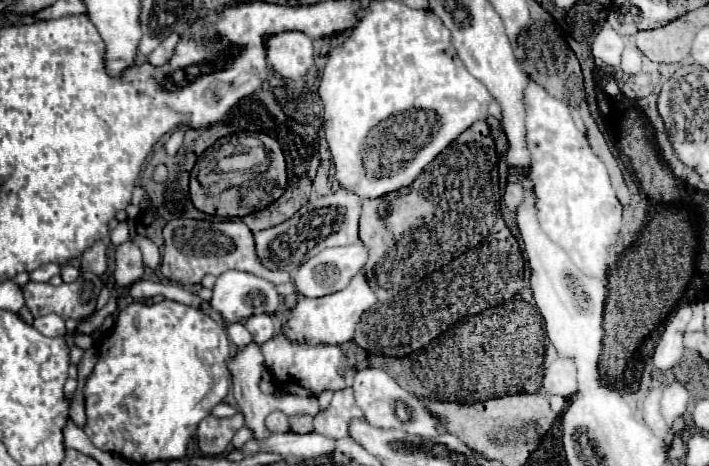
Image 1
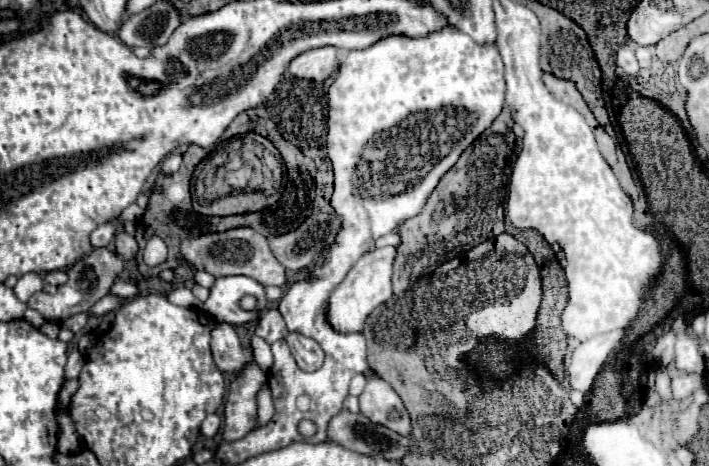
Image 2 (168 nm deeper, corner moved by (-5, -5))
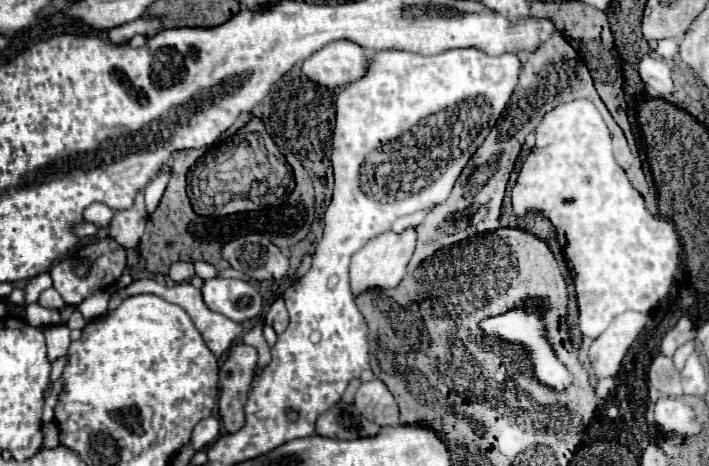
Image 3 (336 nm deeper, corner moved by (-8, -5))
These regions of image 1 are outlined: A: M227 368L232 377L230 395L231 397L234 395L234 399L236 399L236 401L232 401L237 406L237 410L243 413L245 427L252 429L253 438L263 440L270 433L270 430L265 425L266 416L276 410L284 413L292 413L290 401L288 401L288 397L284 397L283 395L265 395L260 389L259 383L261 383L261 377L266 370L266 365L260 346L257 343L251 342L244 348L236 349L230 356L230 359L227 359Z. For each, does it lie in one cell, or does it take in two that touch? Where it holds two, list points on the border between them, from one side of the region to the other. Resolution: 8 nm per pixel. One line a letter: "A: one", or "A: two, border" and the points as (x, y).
A: one

